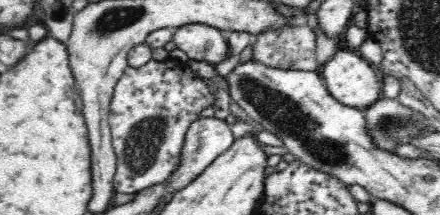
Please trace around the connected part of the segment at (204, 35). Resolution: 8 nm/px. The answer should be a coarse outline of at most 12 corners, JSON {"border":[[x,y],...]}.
{"border":[[186,24],[173,42],[192,60],[217,65],[228,42],[212,25]]}

